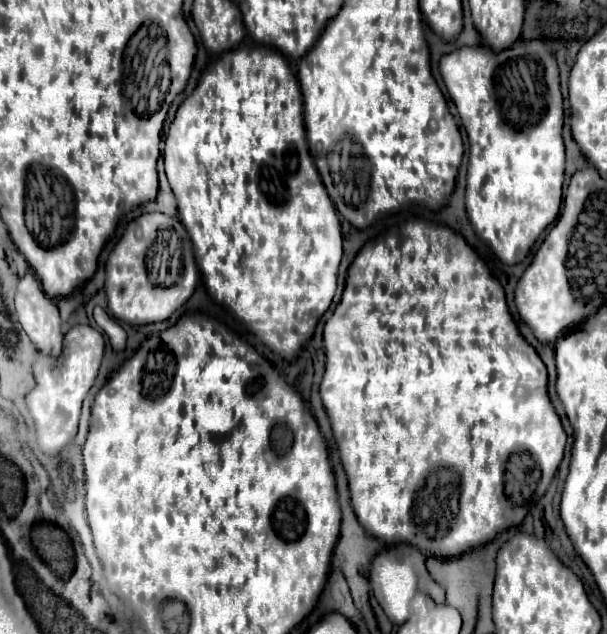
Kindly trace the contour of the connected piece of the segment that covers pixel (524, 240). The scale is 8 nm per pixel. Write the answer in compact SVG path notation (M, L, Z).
M516 41L514 47L500 53L482 45L462 47L440 59L440 75L456 103L470 143L466 185L468 219L476 235L490 245L502 263L516 265L526 259L540 233L556 219L562 203L564 109L556 59L544 41Z

